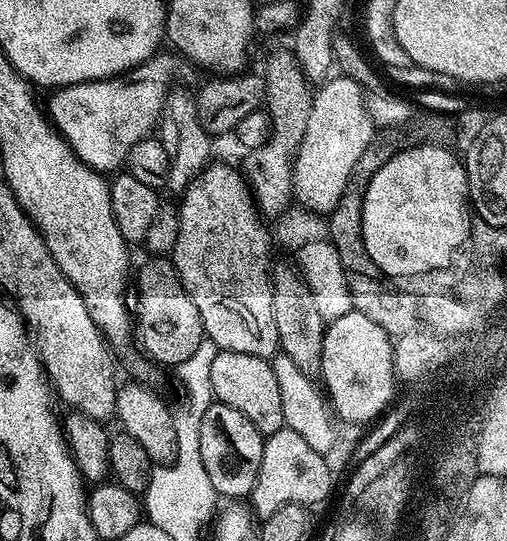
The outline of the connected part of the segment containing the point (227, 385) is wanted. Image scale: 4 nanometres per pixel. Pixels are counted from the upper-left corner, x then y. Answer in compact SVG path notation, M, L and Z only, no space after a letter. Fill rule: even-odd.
M217 351L210 369L210 386L212 387L213 397L219 403L234 406L234 410L246 414L246 418L250 418L250 422L254 422L254 426L265 438L286 427L282 414L282 394L278 390L278 378L274 378L274 370L269 361L254 358L254 354Z

